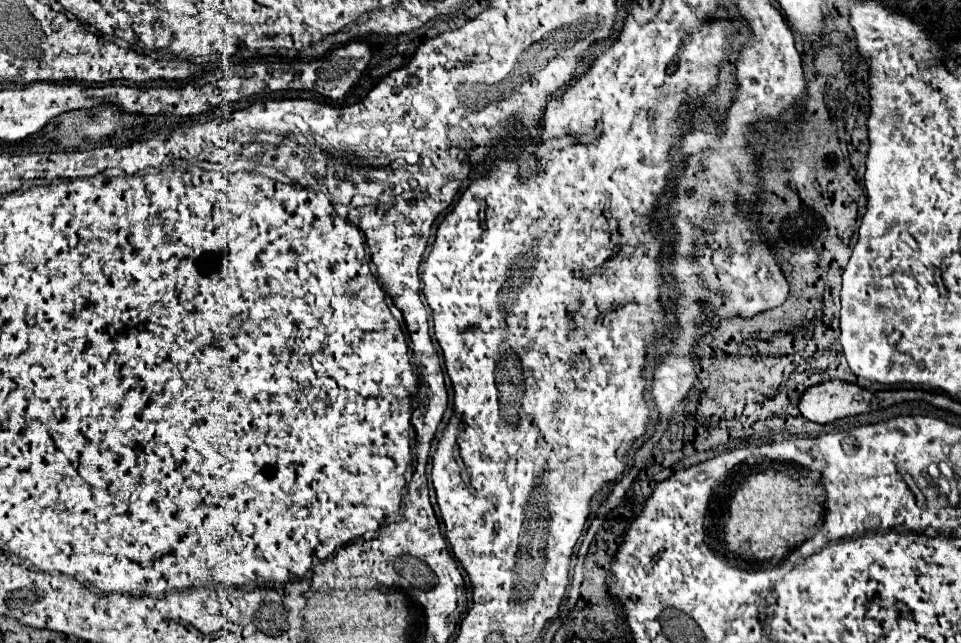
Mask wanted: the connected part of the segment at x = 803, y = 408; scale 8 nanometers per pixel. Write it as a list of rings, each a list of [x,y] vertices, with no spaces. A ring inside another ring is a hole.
[[[826,380],[810,386],[798,402],[800,414],[818,424],[870,412],[876,406],[880,406],[880,392],[870,392],[844,380]]]

